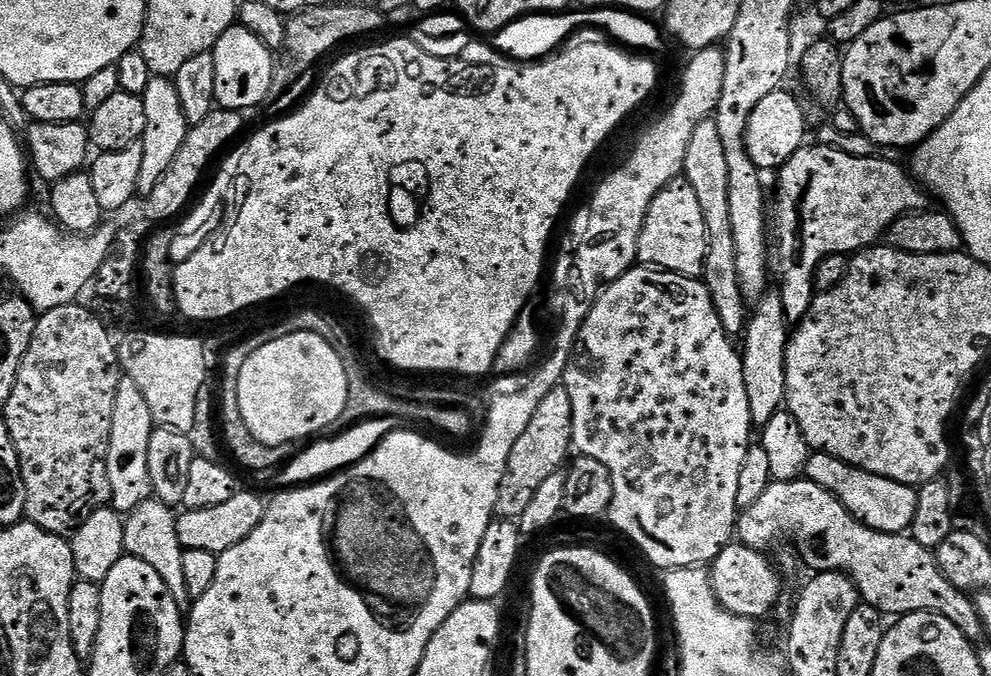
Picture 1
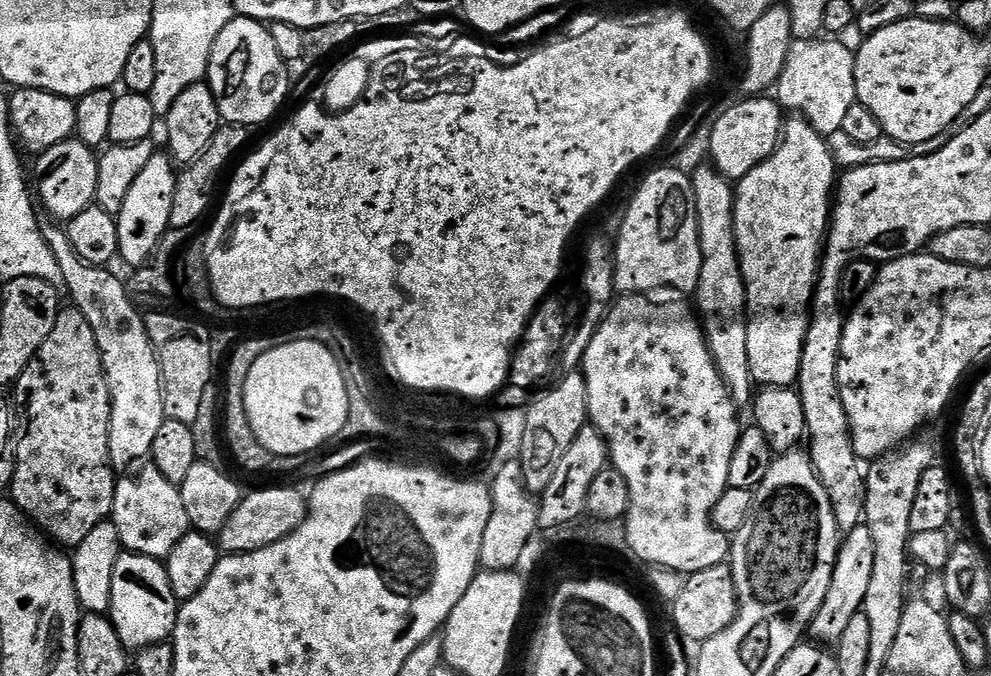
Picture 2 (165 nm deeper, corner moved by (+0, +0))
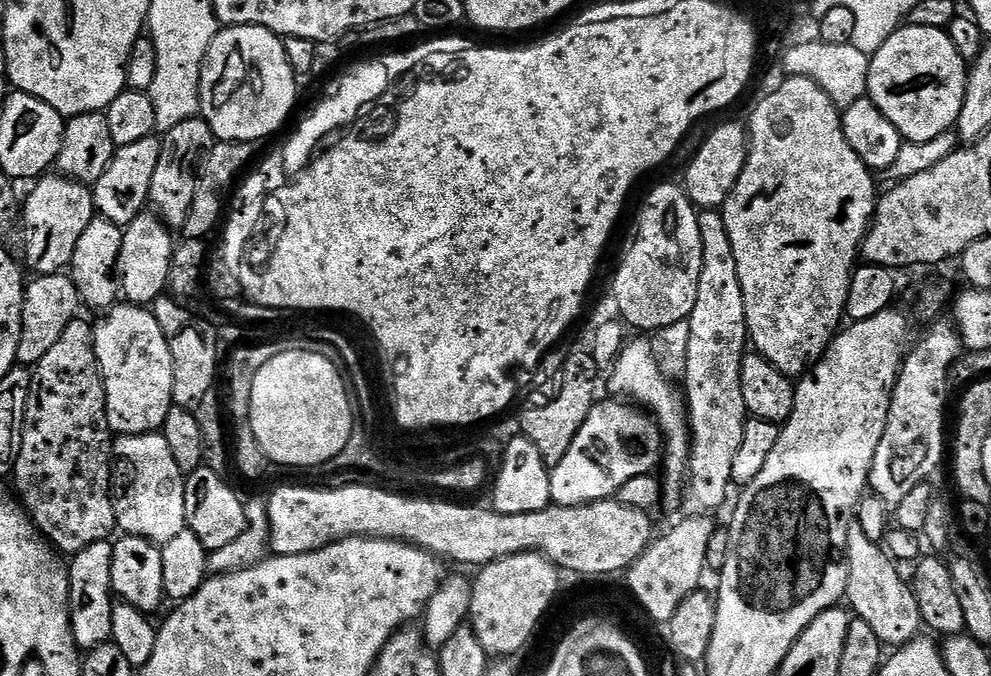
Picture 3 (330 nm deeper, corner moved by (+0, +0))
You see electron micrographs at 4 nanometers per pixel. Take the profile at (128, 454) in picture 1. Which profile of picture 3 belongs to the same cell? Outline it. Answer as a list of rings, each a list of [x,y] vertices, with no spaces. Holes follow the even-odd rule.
[[[117,302],[103,313],[100,321],[95,321],[92,329],[96,360],[100,364],[100,376],[104,380],[106,394],[106,418],[109,429],[122,436],[159,432],[166,422],[166,414],[174,406],[174,358],[170,358],[170,346],[158,318],[147,307],[127,302]]]

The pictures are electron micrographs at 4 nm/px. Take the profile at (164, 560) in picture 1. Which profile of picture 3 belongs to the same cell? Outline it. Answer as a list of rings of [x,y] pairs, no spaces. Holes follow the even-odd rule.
[[[163,431],[117,435],[114,440],[114,452],[132,467],[132,485],[128,488],[128,497],[116,504],[116,527],[129,536],[141,536],[151,544],[163,546],[186,530],[186,473],[178,470],[174,462],[174,453],[166,443]]]

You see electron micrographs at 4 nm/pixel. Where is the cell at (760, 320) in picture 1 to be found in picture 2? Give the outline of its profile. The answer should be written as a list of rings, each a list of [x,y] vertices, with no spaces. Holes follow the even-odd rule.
[[[792,119],[785,123],[780,145],[774,154],[770,154],[766,162],[754,166],[754,170],[750,170],[750,174],[739,180],[734,188],[736,249],[748,295],[746,354],[750,358],[753,381],[764,388],[790,388],[798,378],[812,294],[816,289],[816,277],[820,274],[822,245],[830,224],[830,197],[838,183],[836,159],[828,149],[827,139],[816,133],[805,119]]]

